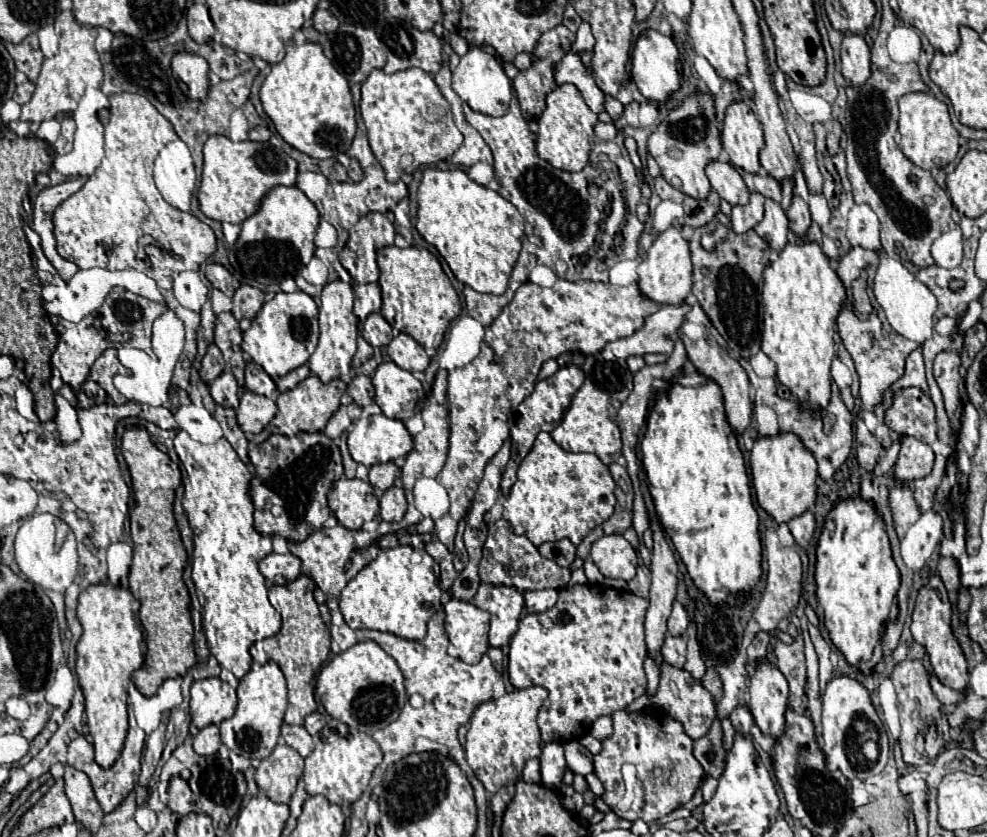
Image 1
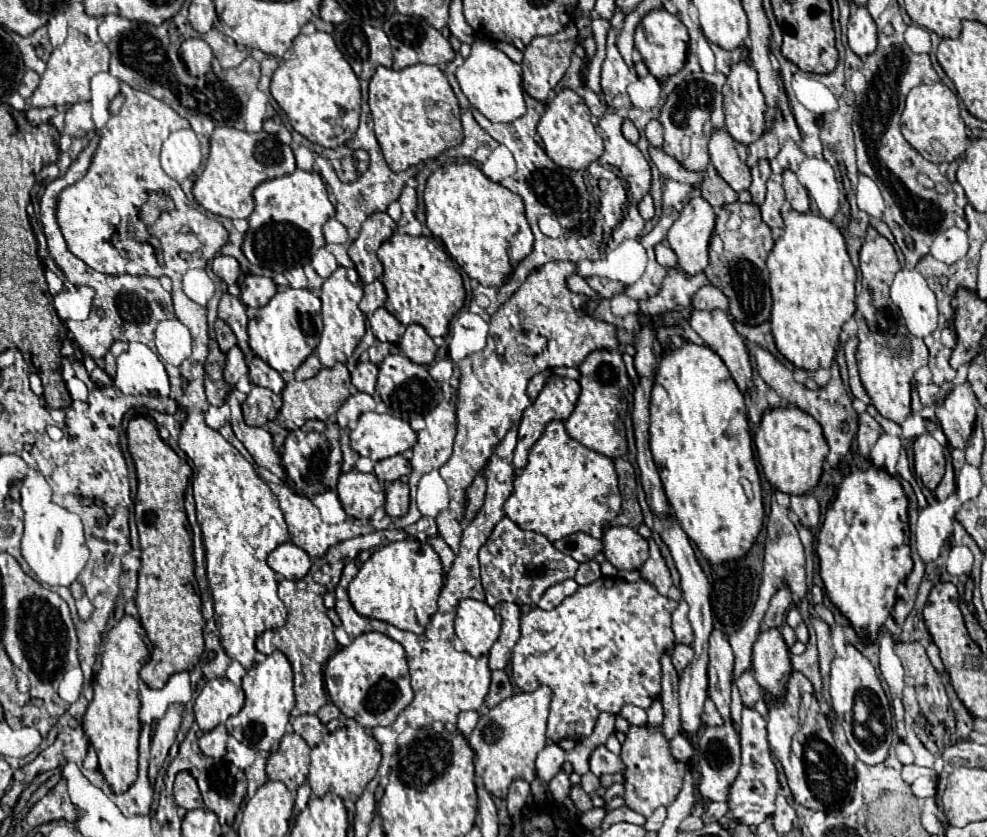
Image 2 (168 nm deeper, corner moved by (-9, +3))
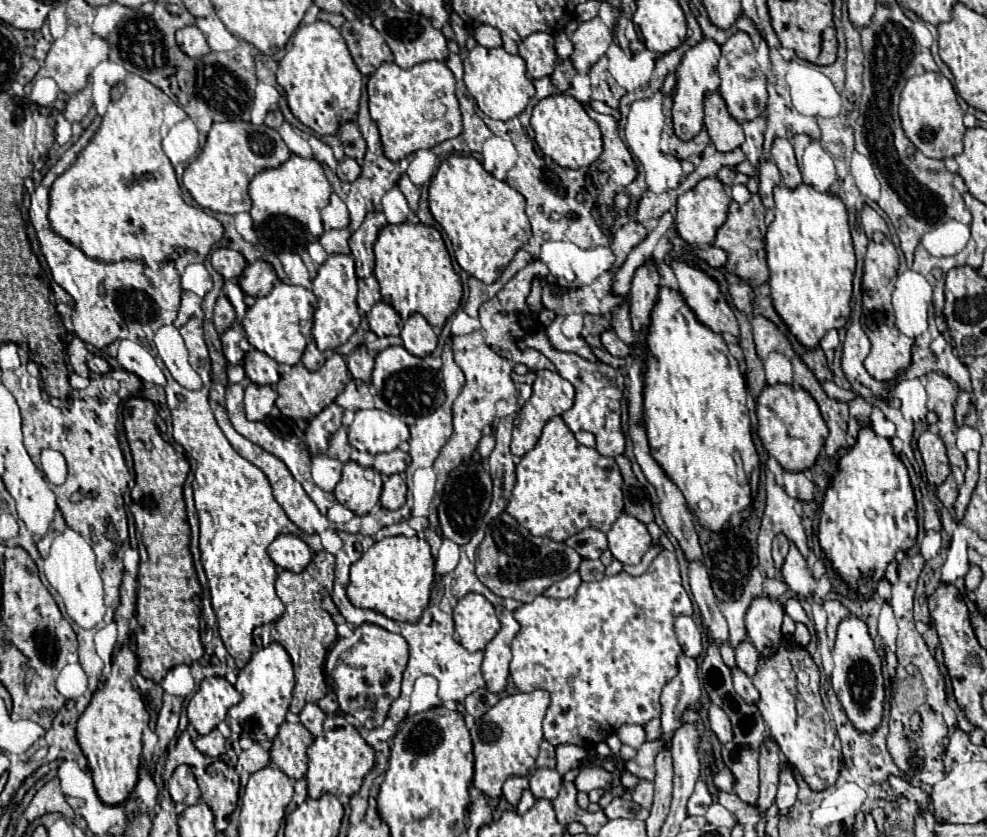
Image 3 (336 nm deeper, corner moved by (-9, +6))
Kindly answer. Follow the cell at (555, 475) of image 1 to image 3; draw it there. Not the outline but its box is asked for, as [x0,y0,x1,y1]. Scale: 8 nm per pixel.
[507,417,623,541]

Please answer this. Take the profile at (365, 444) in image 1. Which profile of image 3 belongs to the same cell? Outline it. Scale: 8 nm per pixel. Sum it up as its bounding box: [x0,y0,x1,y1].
[347,409,409,455]

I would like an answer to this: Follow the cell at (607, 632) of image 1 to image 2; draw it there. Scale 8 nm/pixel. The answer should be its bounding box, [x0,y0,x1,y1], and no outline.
[511,578,677,742]

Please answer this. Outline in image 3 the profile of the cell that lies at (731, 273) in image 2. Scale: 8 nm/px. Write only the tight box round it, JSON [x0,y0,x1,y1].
[713,195,769,287]

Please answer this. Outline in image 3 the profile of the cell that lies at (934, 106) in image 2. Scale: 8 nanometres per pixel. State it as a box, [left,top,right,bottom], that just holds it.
[899,71,963,159]

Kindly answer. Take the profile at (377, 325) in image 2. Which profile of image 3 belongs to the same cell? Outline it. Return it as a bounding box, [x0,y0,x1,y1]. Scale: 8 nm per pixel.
[367,301,401,337]

